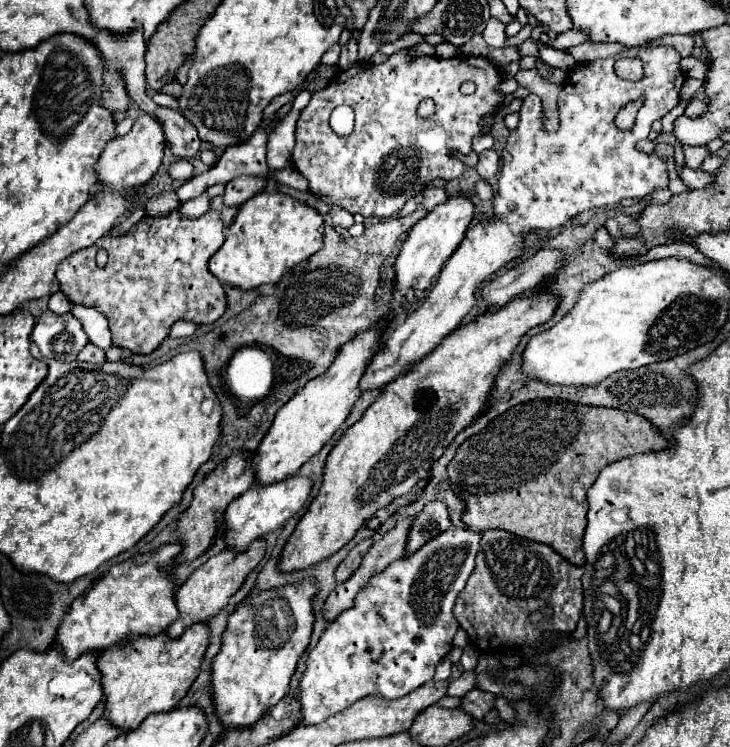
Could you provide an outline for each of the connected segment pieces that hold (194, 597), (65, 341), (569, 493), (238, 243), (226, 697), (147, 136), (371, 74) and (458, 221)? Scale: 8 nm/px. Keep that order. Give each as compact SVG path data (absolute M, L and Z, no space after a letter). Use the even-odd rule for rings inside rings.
M259 539L251 543L243 553L235 553L235 549L225 549L219 555L211 557L205 565L201 565L179 589L177 589L177 607L179 607L179 617L169 625L165 631L169 637L179 637L189 625L207 621L209 617L217 615L229 601L233 593L239 591L239 585L247 579L247 575L261 563L265 557L265 539Z
M45 311L37 321L31 339L39 345L43 357L49 359L75 359L79 351L89 343L83 327L71 315L55 315Z
M535 399L521 403L495 417L487 429L469 437L449 463L449 485L463 497L467 511L463 523L469 529L505 529L513 535L551 545L571 565L583 565L585 553L581 547L587 525L587 489L595 483L601 467L615 463L635 453L663 451L669 441L645 417L609 407L575 405L565 399Z
M261 191L239 207L225 243L209 259L209 271L221 283L245 291L257 289L265 283L277 283L287 269L309 259L323 247L321 225L323 217L319 217L313 207L281 191Z
M297 581L293 585L283 585L279 589L269 589L255 595L251 601L243 601L229 617L229 625L223 633L223 645L219 655L213 659L213 701L217 705L217 715L223 721L225 729L231 727L251 727L255 721L271 707L279 703L289 691L291 675L297 669L297 663L303 651L309 645L311 629L315 623L313 599L319 593L315 581Z
M143 113L125 137L115 137L113 141L105 145L103 153L99 155L99 161L95 163L97 183L101 187L111 189L113 193L139 189L141 185L149 183L151 177L157 173L163 159L163 149L165 149L165 137L163 137L163 129L159 121L153 115Z
M401 49L381 65L355 63L351 69L341 71L325 89L313 93L309 105L303 109L297 121L297 143L291 161L309 181L309 191L325 203L339 205L353 215L361 213L363 217L387 219L397 213L411 197L419 195L433 179L453 181L465 171L459 153L467 155L471 151L471 139L477 135L479 121L487 113L493 113L495 107L503 101L505 95L495 91L499 81L501 77L493 61L471 55L457 55L451 59L419 57L417 61L409 63L407 49ZM463 81L473 81L477 91L473 95L461 95L459 85ZM427 97L435 101L435 113L431 121L429 117L417 115L419 101ZM343 103L355 111L355 129L347 137L339 137L329 127L331 111Z
M461 191L457 195L449 195L443 205L435 207L421 221L415 223L415 227L409 231L409 237L395 263L397 291L401 291L407 297L407 301L415 301L415 291L429 289L429 285L439 275L445 261L453 255L453 251L463 241L473 215L475 215L475 203L469 195L465 195Z

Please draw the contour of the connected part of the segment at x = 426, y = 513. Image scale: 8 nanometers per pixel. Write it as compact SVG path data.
M441 501L427 503L425 509L413 521L413 527L409 531L409 541L407 541L407 553L415 553L431 537L437 537L449 527L451 527L451 519L447 507Z

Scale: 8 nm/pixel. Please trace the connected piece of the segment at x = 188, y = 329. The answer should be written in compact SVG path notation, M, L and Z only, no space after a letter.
M177 321L177 323L171 327L171 335L169 335L169 337L189 337L189 335L193 335L195 329L197 329L197 323Z

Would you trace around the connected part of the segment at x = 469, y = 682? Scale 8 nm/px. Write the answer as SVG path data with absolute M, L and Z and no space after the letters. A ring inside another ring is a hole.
M463 671L459 679L451 681L447 695L451 695L451 697L463 697L471 689L475 689L475 673L473 671Z

